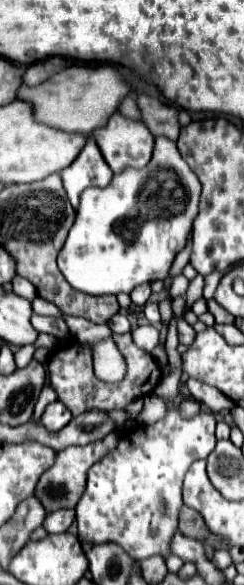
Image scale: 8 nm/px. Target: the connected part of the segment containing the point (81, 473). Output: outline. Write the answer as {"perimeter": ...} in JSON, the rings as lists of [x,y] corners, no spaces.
{"perimeter":[[[107,434],[107,438],[101,438],[101,440],[95,440],[87,446],[69,446],[61,452],[57,452],[55,456],[55,464],[39,478],[37,482],[37,488],[35,488],[35,496],[37,500],[43,504],[45,512],[55,512],[55,510],[63,510],[63,508],[69,508],[73,510],[77,506],[77,502],[81,500],[83,492],[85,492],[85,480],[87,480],[87,470],[99,462],[111,448],[117,446],[117,440],[119,440],[119,434]]]}

